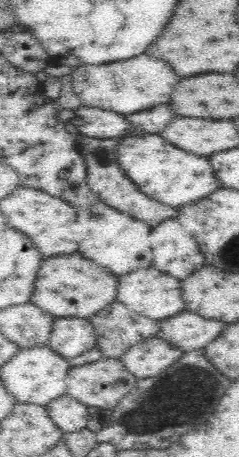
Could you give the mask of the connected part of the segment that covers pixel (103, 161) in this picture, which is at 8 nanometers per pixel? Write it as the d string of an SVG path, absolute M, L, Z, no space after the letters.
M76 135L76 140L86 142L82 154L87 165L87 182L91 192L102 203L109 205L120 213L126 214L128 217L137 219L137 221L144 221L150 228L157 227L166 219L172 219L178 213L176 208L166 207L163 203L150 199L146 194L138 190L134 182L130 181L130 178L116 166L113 161L114 147L116 147L117 143L115 138L102 138L102 141L100 141L100 139L84 138L81 135Z

